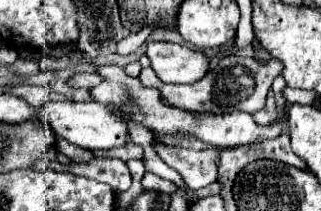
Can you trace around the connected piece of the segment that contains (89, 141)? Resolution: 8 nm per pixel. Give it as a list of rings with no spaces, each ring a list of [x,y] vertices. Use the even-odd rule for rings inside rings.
[[[66,100],[66,102],[50,102],[46,108],[40,110],[40,116],[52,126],[52,130],[76,144],[76,146],[82,146],[82,148],[88,148],[88,150],[98,150],[98,148],[120,148],[128,142],[128,128],[122,120],[118,120],[110,108],[98,104],[98,102],[72,102],[72,100]]]

